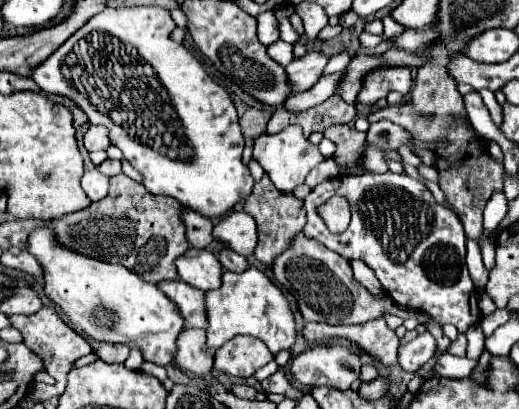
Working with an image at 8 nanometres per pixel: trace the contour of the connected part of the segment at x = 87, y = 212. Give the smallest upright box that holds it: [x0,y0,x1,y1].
[47,173,189,283]

